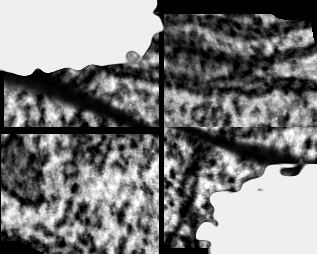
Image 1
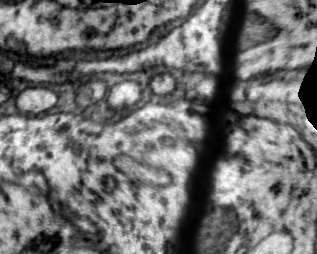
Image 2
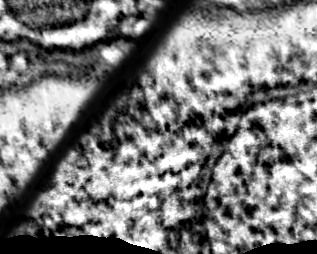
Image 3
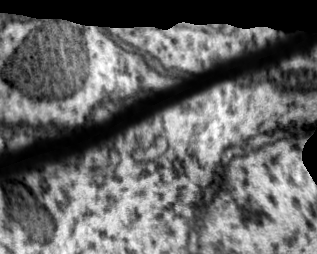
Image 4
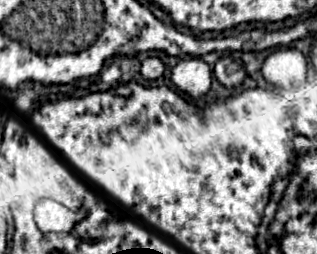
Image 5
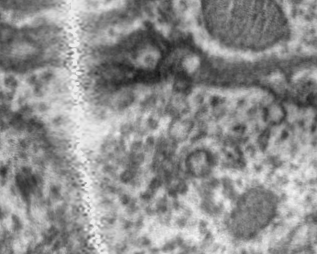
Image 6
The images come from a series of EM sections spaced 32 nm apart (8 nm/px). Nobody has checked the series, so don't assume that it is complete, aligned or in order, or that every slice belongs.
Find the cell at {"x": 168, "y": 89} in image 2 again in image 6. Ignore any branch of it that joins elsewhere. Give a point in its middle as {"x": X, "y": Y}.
{"x": 146, "y": 58}

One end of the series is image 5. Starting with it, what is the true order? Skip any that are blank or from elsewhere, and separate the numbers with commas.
5, 2, 4, 6, 3, 1

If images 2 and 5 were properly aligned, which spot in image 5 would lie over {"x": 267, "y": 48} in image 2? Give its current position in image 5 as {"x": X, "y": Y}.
{"x": 5, "y": 44}

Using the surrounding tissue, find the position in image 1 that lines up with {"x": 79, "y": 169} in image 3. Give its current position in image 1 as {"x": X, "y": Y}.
{"x": 66, "y": 180}

